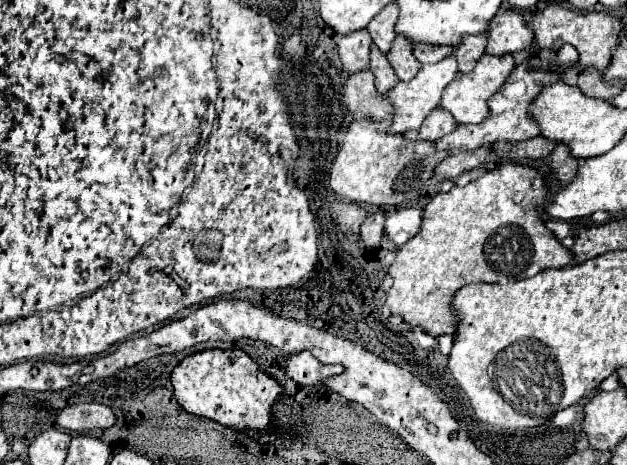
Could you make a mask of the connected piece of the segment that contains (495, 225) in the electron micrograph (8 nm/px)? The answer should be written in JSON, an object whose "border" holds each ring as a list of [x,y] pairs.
{"border":[[[504,164],[466,186],[454,186],[448,194],[436,194],[424,208],[420,232],[408,240],[408,244],[398,248],[396,258],[388,268],[392,286],[386,292],[386,306],[390,312],[402,316],[406,324],[412,328],[422,328],[434,338],[442,334],[454,334],[458,320],[450,308],[450,300],[460,290],[460,286],[470,282],[502,284],[508,278],[530,278],[548,268],[572,266],[572,252],[554,238],[554,234],[538,216],[546,202],[548,188],[544,176],[538,170],[520,164]]]}

